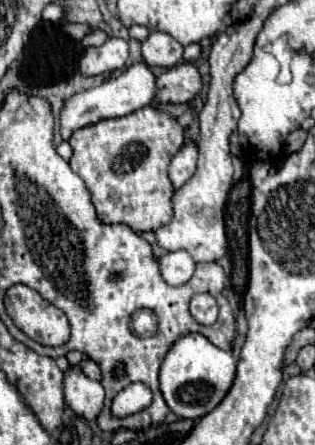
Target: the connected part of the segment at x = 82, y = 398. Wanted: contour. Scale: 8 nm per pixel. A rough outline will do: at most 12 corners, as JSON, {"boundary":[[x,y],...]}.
{"boundary":[[65,368],[65,402],[85,420],[103,408],[101,382]]}

